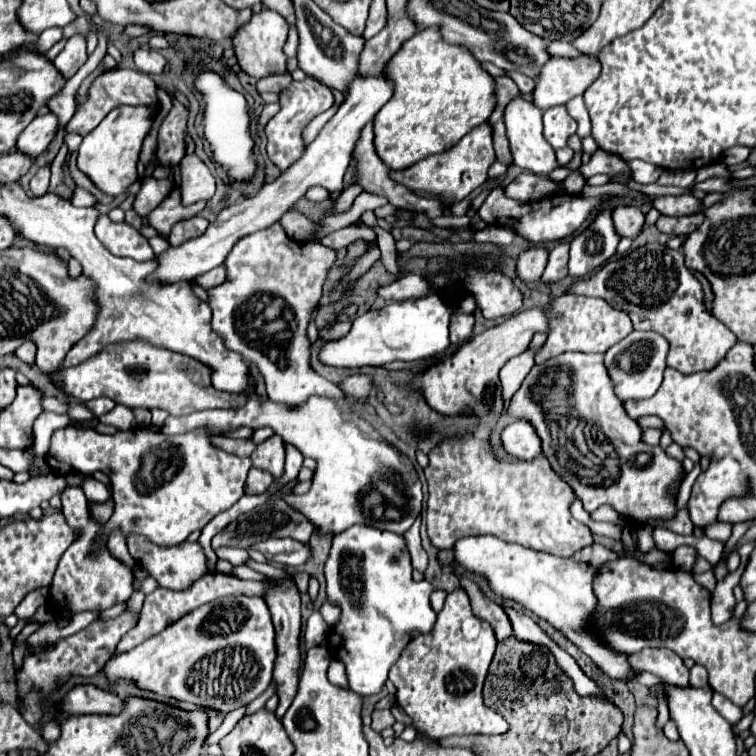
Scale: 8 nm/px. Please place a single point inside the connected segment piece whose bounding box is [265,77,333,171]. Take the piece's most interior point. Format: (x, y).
(302, 101)

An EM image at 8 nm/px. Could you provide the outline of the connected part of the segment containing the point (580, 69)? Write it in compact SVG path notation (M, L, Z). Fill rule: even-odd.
M579 55L575 59L551 57L537 77L533 101L541 109L565 105L569 99L583 95L585 89L599 77L601 63L597 57Z

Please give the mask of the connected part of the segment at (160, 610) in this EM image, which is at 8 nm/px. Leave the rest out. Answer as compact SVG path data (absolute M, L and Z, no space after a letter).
M207 573L203 575L193 587L185 589L185 591L171 591L171 589L155 589L153 593L149 593L145 597L145 603L143 603L143 609L141 609L141 619L137 623L135 629L131 629L123 639L121 643L117 645L117 653L125 653L133 647L137 647L139 643L143 643L145 639L161 633L165 627L169 627L171 623L175 623L177 619L181 619L185 613L205 605L205 603L211 603L215 599L221 599L221 597L227 597L227 595L257 595L257 597L265 597L265 591L267 591L267 583L259 583L259 581L243 581L239 577L233 577L233 575L223 575L223 573Z

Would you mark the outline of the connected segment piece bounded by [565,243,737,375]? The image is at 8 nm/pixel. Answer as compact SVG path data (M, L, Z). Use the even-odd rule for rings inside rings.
M647 243L627 253L623 259L605 263L589 279L575 281L565 293L601 297L611 307L637 315L631 317L633 327L661 333L671 345L667 365L685 375L715 367L737 341L737 337L721 321L707 313L701 283L691 275L689 269L685 269L683 253L659 243Z

